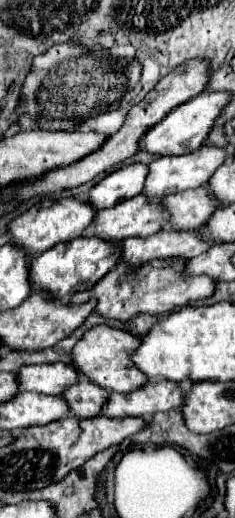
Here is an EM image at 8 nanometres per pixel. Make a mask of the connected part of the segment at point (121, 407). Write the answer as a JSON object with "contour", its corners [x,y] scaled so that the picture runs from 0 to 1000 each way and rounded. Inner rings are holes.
{"contour":[[[630,734],[613,745],[553,761],[460,761],[434,799],[468,807],[638,807],[664,795],[706,795],[774,784],[783,757],[740,737]]]}

